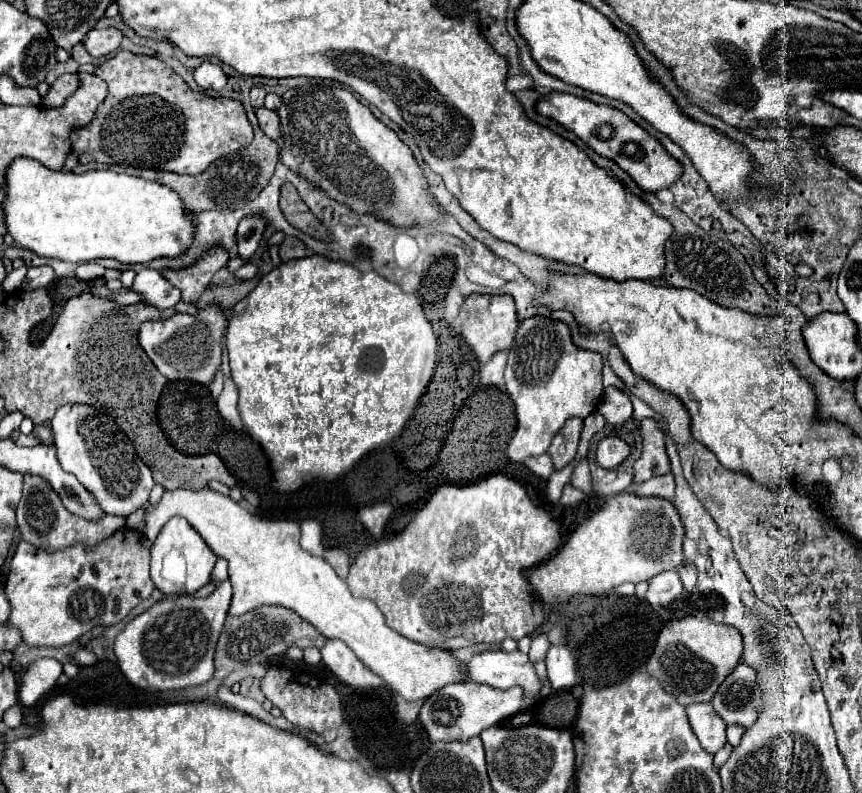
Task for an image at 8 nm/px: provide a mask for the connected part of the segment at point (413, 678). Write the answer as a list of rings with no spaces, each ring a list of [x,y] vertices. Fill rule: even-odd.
[[[175,489],[165,491],[157,507],[147,505],[145,537],[153,541],[163,523],[173,515],[185,517],[211,551],[229,561],[229,579],[233,585],[229,617],[239,617],[261,605],[291,609],[327,639],[343,641],[373,673],[379,673],[387,685],[407,701],[425,699],[449,683],[463,681],[461,663],[447,651],[427,649],[393,631],[377,605],[367,599],[357,599],[329,563],[301,549],[299,523],[255,517],[239,503],[213,489]]]

